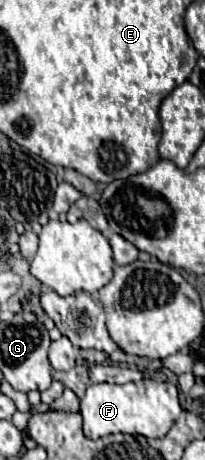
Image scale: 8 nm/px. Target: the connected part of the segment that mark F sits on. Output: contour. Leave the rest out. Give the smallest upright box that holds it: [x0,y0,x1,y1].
[81,376,182,440]

